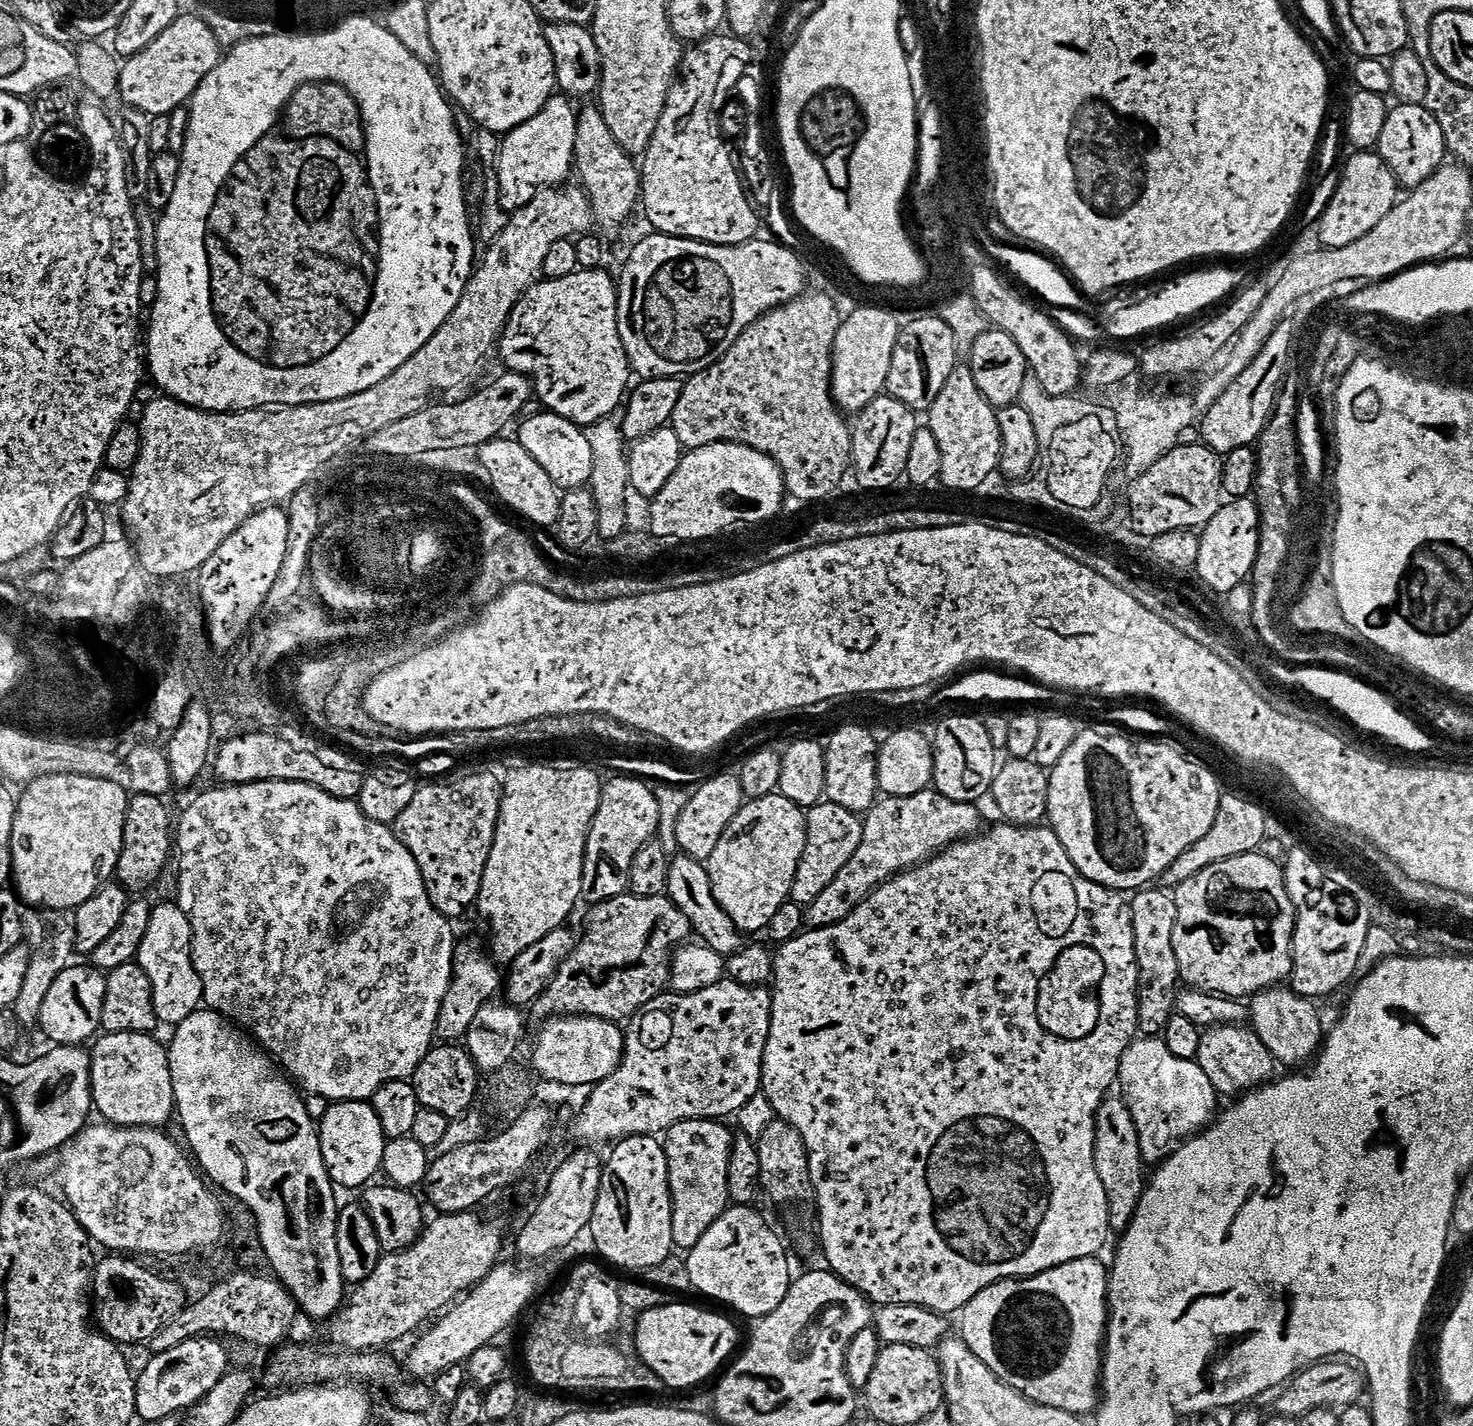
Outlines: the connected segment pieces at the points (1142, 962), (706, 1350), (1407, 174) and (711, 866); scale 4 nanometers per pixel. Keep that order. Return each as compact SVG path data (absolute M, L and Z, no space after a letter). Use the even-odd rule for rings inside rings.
M1149 886L1131 897L1130 907L1138 966L1134 991L1136 1020L1140 1023L1139 1035L1144 1038L1160 1038L1163 1037L1170 1018L1177 1015L1176 995L1182 990L1178 954L1174 954L1174 926L1178 922L1176 897L1163 887Z
M669 1302L661 1308L651 1308L636 1323L636 1350L640 1359L661 1385L669 1384L672 1388L692 1388L712 1375L715 1377L733 1359L735 1348L735 1326L726 1317L692 1304Z
M1397 103L1388 113L1386 126L1382 126L1378 155L1392 171L1401 189L1417 188L1445 163L1446 145L1442 127L1423 104Z
M773 794L766 798L748 800L739 814L732 819L727 830L720 835L718 846L714 846L714 854L710 854L706 867L710 874L714 898L718 898L718 906L726 910L737 933L763 933L770 918L774 918L774 914L778 914L778 910L782 910L782 906L789 903L792 883L802 862L802 854L806 850L807 829L808 818L805 809L790 802L790 798Z

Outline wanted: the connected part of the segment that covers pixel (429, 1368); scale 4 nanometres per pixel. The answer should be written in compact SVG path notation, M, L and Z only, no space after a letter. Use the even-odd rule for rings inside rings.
M498 1263L455 1307L445 1311L431 1325L433 1328L413 1346L408 1366L406 1362L407 1371L412 1371L411 1375L416 1378L435 1378L448 1368L463 1365L475 1352L482 1350L482 1346L493 1343L497 1339L495 1336L502 1335L523 1314L524 1307L535 1296L534 1273L519 1272L512 1264Z

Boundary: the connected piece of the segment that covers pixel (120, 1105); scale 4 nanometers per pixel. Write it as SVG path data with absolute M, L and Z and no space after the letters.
M109 1032L91 1045L92 1103L107 1123L118 1128L163 1129L171 1116L173 1119L176 1095L168 1050L156 1038L146 1032Z

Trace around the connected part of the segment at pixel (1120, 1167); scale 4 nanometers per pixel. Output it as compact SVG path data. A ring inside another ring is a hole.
M1109 1095L1096 1115L1096 1141L1094 1162L1098 1166L1098 1178L1106 1189L1108 1203L1108 1226L1113 1233L1122 1234L1132 1224L1138 1202L1146 1187L1146 1165L1140 1152L1138 1130L1128 1109L1128 1103L1119 1095Z

